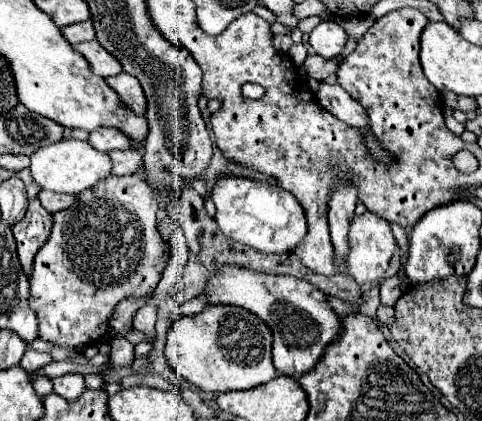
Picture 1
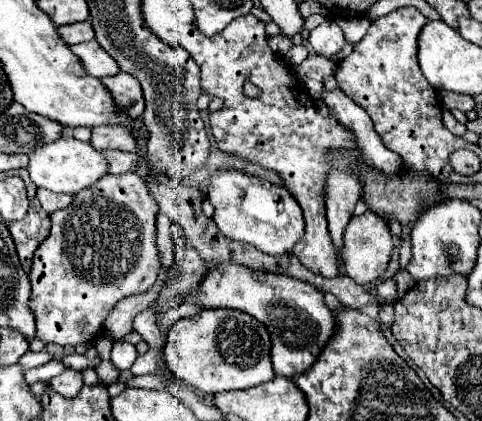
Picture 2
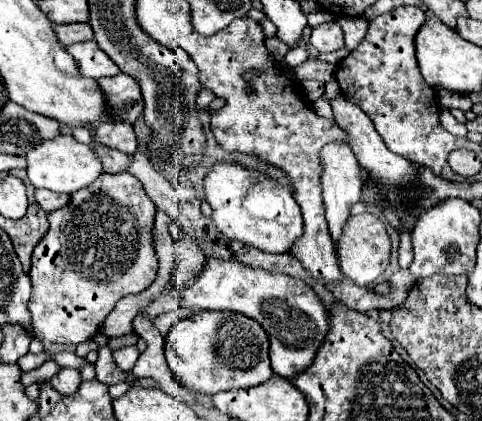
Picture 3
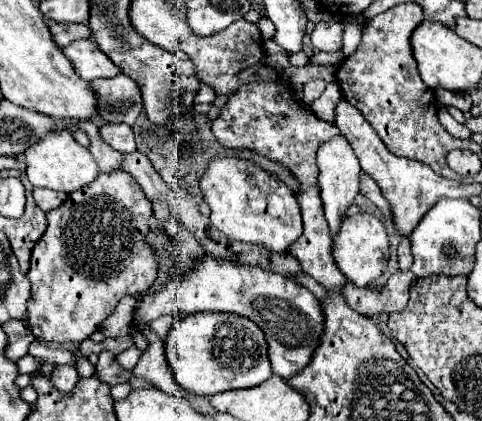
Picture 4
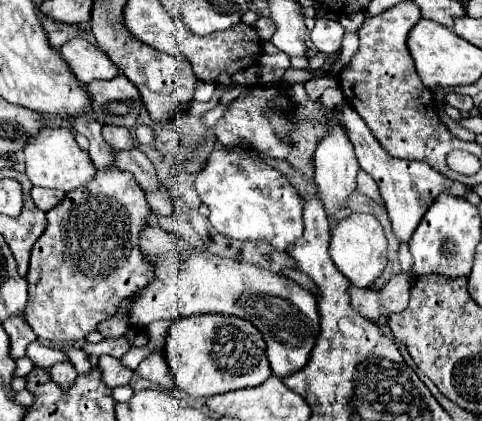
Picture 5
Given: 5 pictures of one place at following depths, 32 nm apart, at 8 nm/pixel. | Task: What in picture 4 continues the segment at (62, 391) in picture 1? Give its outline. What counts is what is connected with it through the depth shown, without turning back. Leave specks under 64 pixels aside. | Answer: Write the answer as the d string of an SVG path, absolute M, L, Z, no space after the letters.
M56 366L54 374L50 376L50 382L60 390L60 392L72 392L74 386L78 384L78 372L74 366Z

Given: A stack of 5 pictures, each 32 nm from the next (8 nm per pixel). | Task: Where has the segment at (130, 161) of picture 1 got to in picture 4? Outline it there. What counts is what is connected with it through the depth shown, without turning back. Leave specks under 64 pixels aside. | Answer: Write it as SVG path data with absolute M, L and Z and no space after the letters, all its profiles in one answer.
M80 122L78 126L90 136L90 142L92 142L90 152L96 158L96 162L100 164L100 172L120 170L124 164L124 154L102 142L102 138L98 134L98 124L96 122Z

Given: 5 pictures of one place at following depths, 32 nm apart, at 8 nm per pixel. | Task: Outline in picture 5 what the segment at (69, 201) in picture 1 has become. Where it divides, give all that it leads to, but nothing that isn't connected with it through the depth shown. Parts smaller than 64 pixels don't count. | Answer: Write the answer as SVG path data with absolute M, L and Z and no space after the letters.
M32 188L32 198L36 202L36 206L44 212L52 210L56 204L60 204L64 200L64 192L60 190L48 190L48 188Z

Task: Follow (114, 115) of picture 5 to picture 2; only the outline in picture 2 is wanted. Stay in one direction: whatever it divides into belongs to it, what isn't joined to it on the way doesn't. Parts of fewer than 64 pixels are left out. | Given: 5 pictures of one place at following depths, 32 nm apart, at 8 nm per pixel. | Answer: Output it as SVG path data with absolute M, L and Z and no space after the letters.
M120 72L118 76L104 78L102 82L114 94L116 104L118 104L120 110L124 110L132 118L140 118L144 114L146 104L144 104L142 88L140 88L140 82L134 76Z

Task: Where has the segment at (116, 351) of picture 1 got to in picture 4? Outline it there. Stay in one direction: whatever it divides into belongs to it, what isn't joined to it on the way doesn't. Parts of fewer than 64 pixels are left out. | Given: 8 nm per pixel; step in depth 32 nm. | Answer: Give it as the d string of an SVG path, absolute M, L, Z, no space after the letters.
M130 346L128 350L116 354L116 360L118 360L118 364L120 364L124 370L132 370L132 368L138 364L140 356L142 356L142 350L138 350L136 346Z

